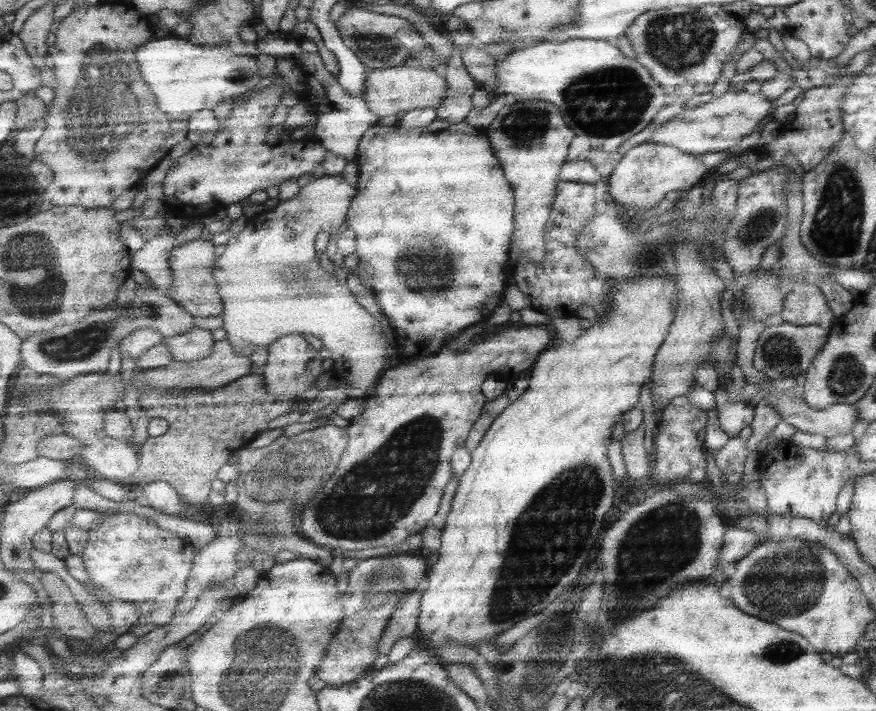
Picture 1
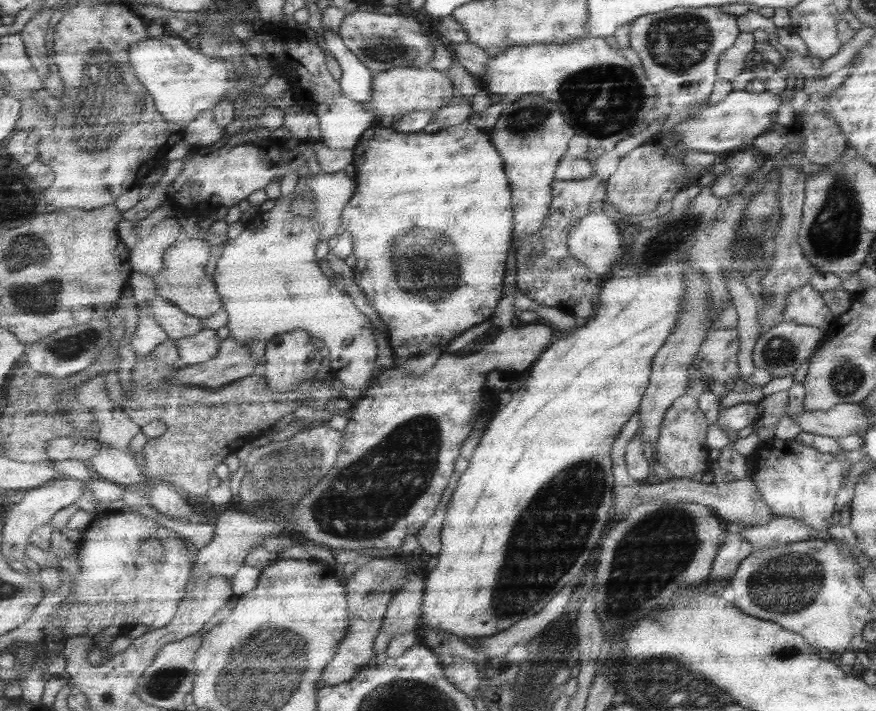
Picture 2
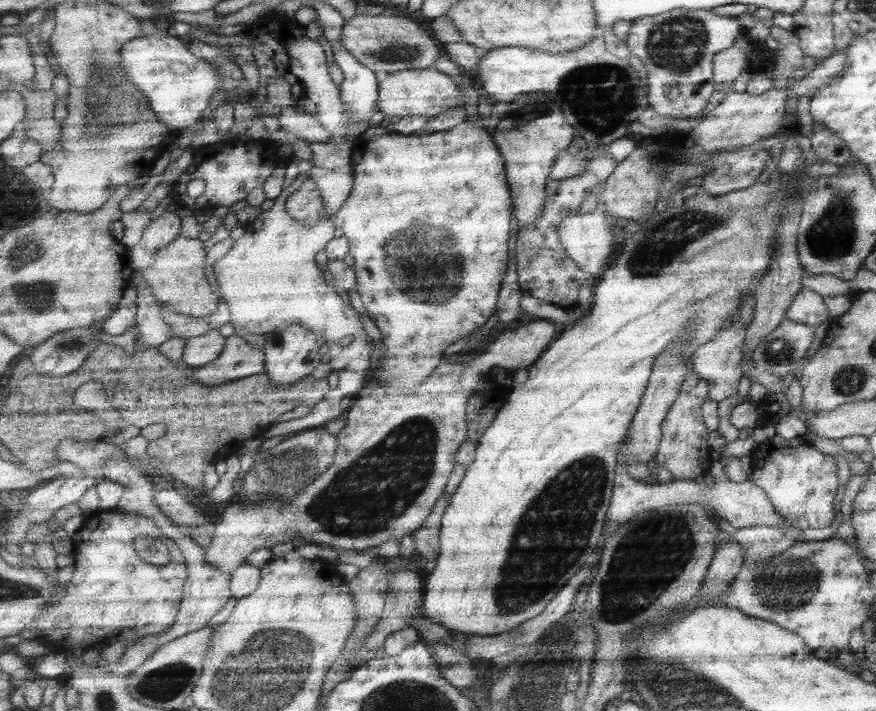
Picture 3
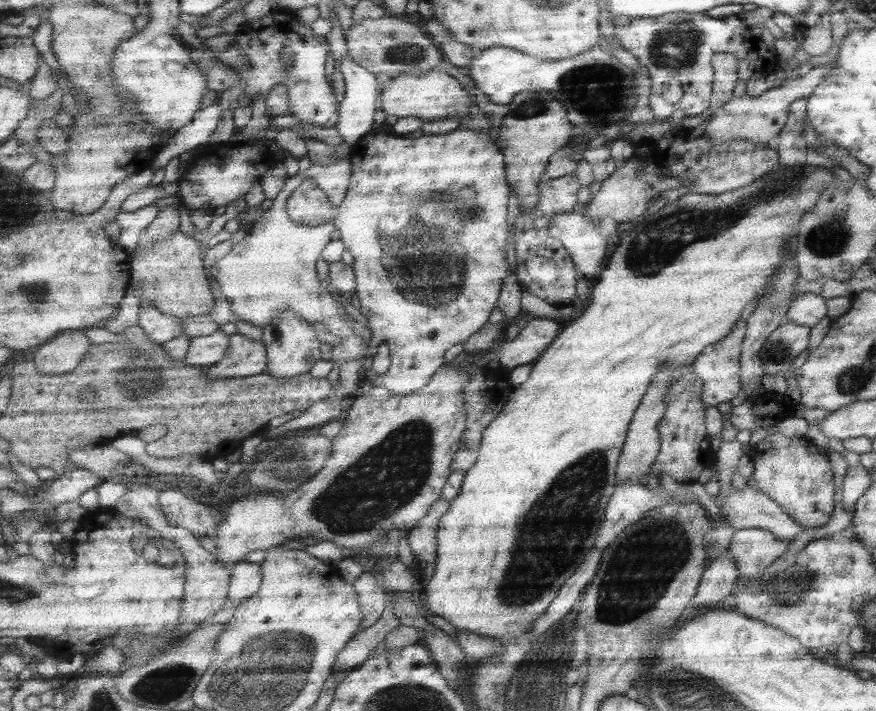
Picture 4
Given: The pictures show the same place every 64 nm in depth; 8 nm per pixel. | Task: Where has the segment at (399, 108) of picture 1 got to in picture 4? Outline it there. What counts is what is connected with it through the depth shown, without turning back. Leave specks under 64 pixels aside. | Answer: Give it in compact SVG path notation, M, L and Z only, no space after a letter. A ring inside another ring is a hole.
M431 70L425 74L401 74L391 78L381 86L381 110L397 118L425 118L425 120L443 120L443 118L461 118L471 112L473 92L469 92L459 78L447 74L445 70Z

